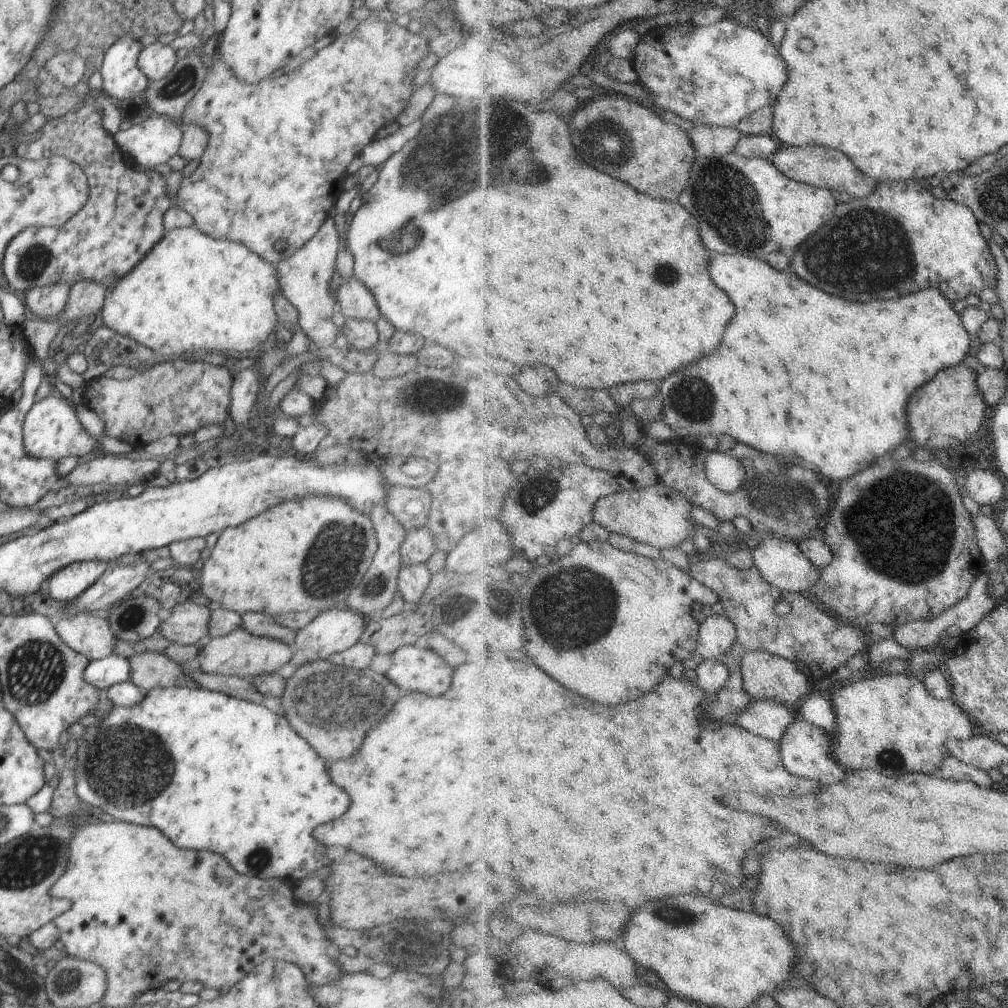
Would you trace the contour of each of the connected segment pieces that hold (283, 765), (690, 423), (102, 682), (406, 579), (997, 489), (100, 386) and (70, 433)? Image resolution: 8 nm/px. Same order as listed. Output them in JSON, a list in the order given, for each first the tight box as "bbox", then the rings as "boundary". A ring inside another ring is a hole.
[{"bbox":[75,687,348,882],"boundary":[[[188,687],[152,688],[150,692],[146,693],[144,700],[140,704],[136,704],[136,706],[114,705],[114,708],[110,710],[110,714],[98,726],[86,727],[75,756],[76,795],[78,800],[84,800],[84,802],[92,804],[92,798],[88,800],[86,796],[96,794],[98,800],[100,800],[100,796],[104,796],[110,804],[114,804],[120,810],[136,806],[136,808],[140,808],[142,814],[130,818],[132,823],[142,822],[142,824],[156,826],[154,828],[165,834],[170,839],[170,842],[174,842],[174,846],[178,846],[178,848],[218,852],[228,860],[238,874],[261,879],[274,877],[298,882],[303,878],[316,876],[330,868],[330,858],[326,856],[324,844],[320,846],[320,842],[316,842],[312,838],[310,830],[314,830],[316,826],[320,826],[324,822],[330,822],[334,818],[340,818],[348,810],[348,796],[346,796],[346,792],[342,792],[340,788],[336,788],[330,782],[330,778],[328,778],[328,762],[318,755],[307,740],[293,729],[288,719],[283,714],[274,713],[263,705],[232,698],[227,694],[208,689]],[[138,772],[146,772],[148,776],[142,778]]]},{"bbox":[660,254,970,480],"boundary":[[[714,254],[718,256],[712,260],[712,274],[718,286],[726,290],[734,302],[738,302],[738,318],[730,324],[730,330],[726,332],[726,338],[722,346],[706,360],[694,362],[694,366],[688,366],[686,370],[674,374],[670,380],[662,383],[660,395],[664,398],[664,412],[662,420],[674,430],[679,438],[688,438],[691,436],[712,436],[721,434],[730,434],[739,442],[752,444],[754,448],[766,452],[766,454],[784,454],[786,458],[794,460],[808,460],[810,464],[820,466],[820,470],[832,478],[832,480],[846,480],[854,478],[858,472],[868,470],[872,464],[876,464],[880,458],[888,456],[896,448],[900,448],[910,432],[910,418],[908,418],[908,404],[910,396],[918,392],[922,386],[932,381],[938,372],[944,368],[952,368],[964,360],[964,356],[970,350],[969,330],[965,326],[962,316],[958,316],[952,306],[948,304],[948,298],[942,294],[942,290],[937,288],[924,289],[918,294],[898,298],[898,300],[878,300],[870,304],[862,302],[850,302],[846,298],[832,296],[810,282],[802,280],[800,276],[794,274],[784,274],[776,270],[774,266],[768,264],[768,260],[758,260],[750,256],[736,256],[736,254]]]},{"bbox":[84,653,130,690],"boundary":[[[112,653],[102,660],[91,660],[84,670],[86,682],[99,690],[110,688],[119,682],[130,681],[130,662],[128,659]]]},{"bbox":[397,564,432,607],"boundary":[[[412,564],[400,569],[397,590],[406,607],[421,605],[431,580],[432,574],[426,564]]]},{"bbox":[962,464,1004,506],"boundary":[[[972,464],[962,482],[970,498],[980,506],[994,506],[1004,499],[1004,485],[993,469],[982,470]]]},{"bbox":[83,357,234,452],"boundary":[[[183,357],[166,359],[165,364],[158,363],[147,371],[126,379],[96,377],[84,383],[83,404],[104,422],[104,432],[112,438],[128,442],[139,452],[149,442],[164,438],[170,434],[194,435],[197,430],[217,425],[222,426],[231,416],[230,390],[234,384],[234,375],[226,368],[206,363],[197,359]]]},{"bbox":[23,392,98,461],"boundary":[[[56,392],[35,402],[26,414],[23,424],[23,442],[24,450],[30,458],[50,458],[54,461],[60,461],[66,456],[87,458],[98,446],[98,442],[86,432],[82,422],[78,420],[78,412],[71,399],[66,399]]]}]

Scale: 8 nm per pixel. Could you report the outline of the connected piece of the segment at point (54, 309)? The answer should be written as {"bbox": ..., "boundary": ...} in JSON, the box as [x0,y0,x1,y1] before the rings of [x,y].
{"bbox":[24,282,71,320],"boundary":[[[60,282],[60,284],[50,284],[42,288],[29,290],[24,298],[24,306],[28,313],[42,320],[57,319],[68,302],[68,294],[71,284]]]}

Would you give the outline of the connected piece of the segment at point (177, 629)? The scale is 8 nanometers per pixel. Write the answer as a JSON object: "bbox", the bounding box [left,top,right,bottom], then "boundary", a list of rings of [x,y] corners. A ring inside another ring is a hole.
{"bbox":[160,601,211,644],"boundary":[[[192,601],[178,604],[160,624],[160,632],[170,643],[196,644],[209,635],[211,614],[208,606]]]}

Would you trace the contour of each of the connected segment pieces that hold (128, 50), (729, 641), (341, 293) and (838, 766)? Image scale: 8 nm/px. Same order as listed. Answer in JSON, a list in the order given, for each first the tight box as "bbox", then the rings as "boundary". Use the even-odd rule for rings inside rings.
[{"bbox":[99,35,148,103],"boundary":[[[123,35],[111,43],[103,54],[99,67],[103,78],[103,92],[115,103],[125,98],[135,102],[148,86],[147,76],[138,68],[138,56],[144,46],[134,35]]]},{"bbox":[698,614,740,660],"boundary":[[[714,614],[702,623],[698,654],[704,659],[721,660],[738,644],[740,630],[730,617]]]},{"bbox":[336,276,381,323],"boundary":[[[355,276],[346,282],[341,282],[336,298],[339,301],[338,309],[347,318],[369,320],[375,323],[381,317],[372,292]]]},{"bbox":[782,717,848,785],"boundary":[[[800,717],[786,732],[782,744],[782,756],[786,762],[786,768],[798,776],[798,778],[806,778],[808,780],[816,780],[833,785],[836,782],[842,782],[845,779],[848,770],[846,766],[838,761],[836,734],[831,732],[828,734],[826,728],[816,726],[816,724],[806,718]]]}]

